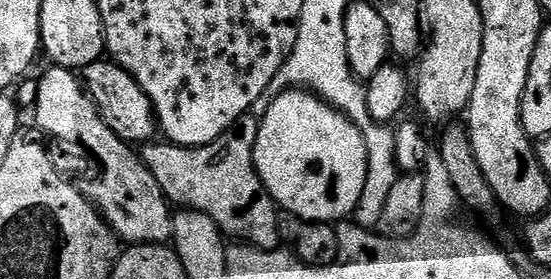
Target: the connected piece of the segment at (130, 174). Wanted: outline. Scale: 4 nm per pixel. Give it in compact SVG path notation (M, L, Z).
M60 66L48 68L41 78L36 82L36 100L34 111L36 110L36 122L52 138L57 138L60 142L65 142L70 149L76 150L80 158L85 158L92 166L100 169L100 179L96 182L90 198L97 210L104 215L105 222L112 228L113 234L117 239L123 240L128 244L164 244L172 236L172 216L173 207L170 205L168 197L162 192L158 180L146 168L143 157L136 154L129 143L123 142L115 132L102 120L98 108L88 97L87 90L84 89L81 79L73 71L63 70Z

